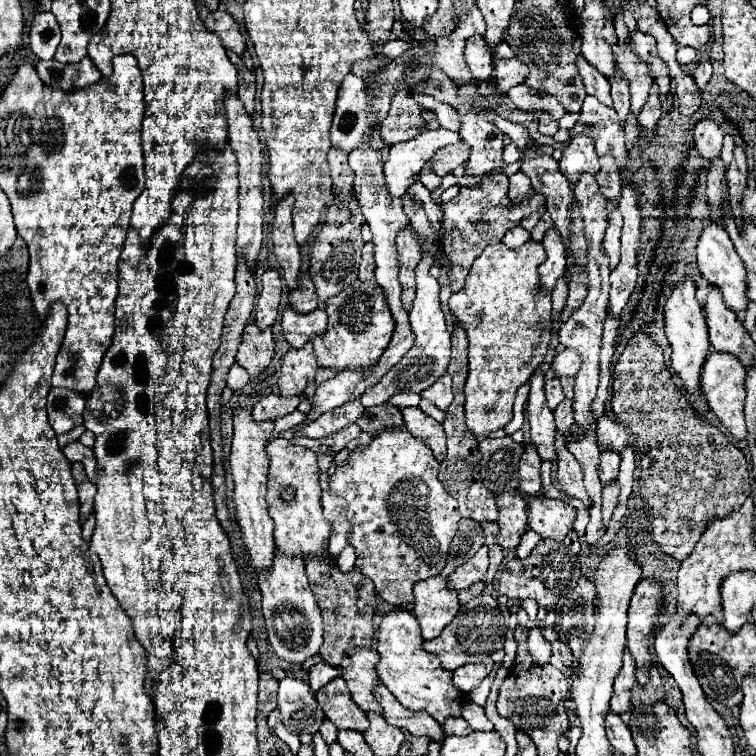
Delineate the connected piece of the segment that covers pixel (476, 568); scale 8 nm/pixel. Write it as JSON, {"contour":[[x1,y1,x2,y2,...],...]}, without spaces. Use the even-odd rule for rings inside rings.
{"contour":[[482,545,474,557,470,557,448,577,448,587,454,591,466,589,476,581,482,581,486,575,486,569,488,569,488,547]]}

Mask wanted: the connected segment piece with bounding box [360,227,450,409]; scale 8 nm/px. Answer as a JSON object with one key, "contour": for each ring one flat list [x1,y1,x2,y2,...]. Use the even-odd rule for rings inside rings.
{"contour":[[408,227,408,231,416,237,416,241,422,249,422,259,416,265,416,297,412,301,412,311,410,311,410,325,412,325,412,331,416,335,416,341,414,341,412,349,402,357,402,361,396,367,392,367,374,387,364,391,360,401,366,409,386,403,388,397,394,393,402,393,402,391,422,393,426,387,430,387,446,371,446,367,450,363,450,333,446,329,444,313,440,307,440,297,438,297,440,285,430,275,430,267,434,265,434,257,428,251,428,239,424,235,420,235,414,227]]}

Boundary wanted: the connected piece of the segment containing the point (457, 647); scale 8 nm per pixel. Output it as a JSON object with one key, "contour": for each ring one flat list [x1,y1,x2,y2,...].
{"contour":[[478,595,460,607,454,621,444,627,436,639,424,641,424,649,438,655,442,667,448,671,454,671,466,663,482,663,490,653,502,649,504,635,508,631,508,617,510,611,506,605,498,605,498,601,490,595]]}

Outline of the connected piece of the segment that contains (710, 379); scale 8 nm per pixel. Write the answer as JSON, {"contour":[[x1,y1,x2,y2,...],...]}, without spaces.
{"contour":[[710,351,704,365,702,365,702,375,700,375,700,385,702,385,702,393,708,399,708,407,710,411,722,421,724,427,728,427,728,431,736,437,736,439,744,439,746,437,746,423,744,423,744,377,746,377,746,369,740,363,740,359,732,353,724,353,724,351]]}

